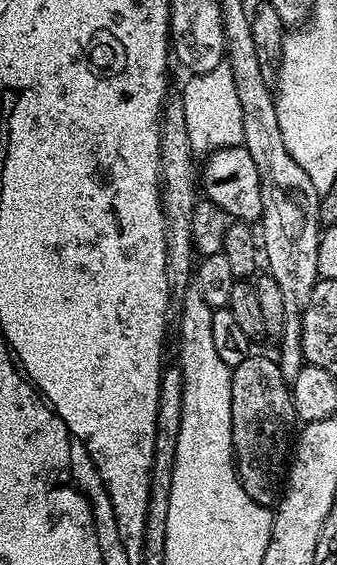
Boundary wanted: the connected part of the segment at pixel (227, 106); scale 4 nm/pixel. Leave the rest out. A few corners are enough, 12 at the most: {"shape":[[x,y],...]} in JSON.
{"shape":[[227,61],[192,75],[182,98],[197,156],[244,142]]}

